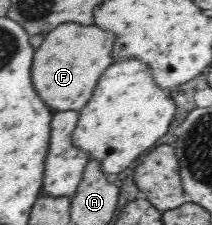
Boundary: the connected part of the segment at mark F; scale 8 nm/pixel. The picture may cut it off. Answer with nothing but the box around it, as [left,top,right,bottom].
[31,24,115,112]

